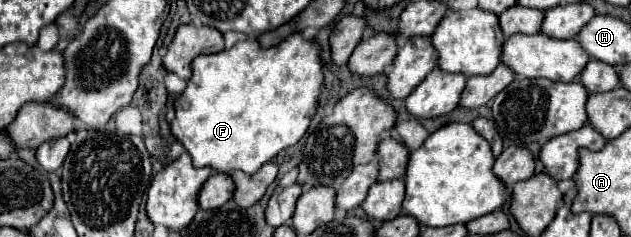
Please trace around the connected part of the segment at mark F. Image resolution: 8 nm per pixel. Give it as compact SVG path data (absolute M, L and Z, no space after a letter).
M293 33L269 49L263 49L255 37L237 41L231 49L213 55L199 55L193 61L193 77L187 81L187 89L175 99L171 133L189 151L195 167L211 167L217 173L239 169L253 175L263 163L271 161L279 151L295 145L307 133L311 119L317 113L321 89L321 47L315 41L305 39L301 33Z

